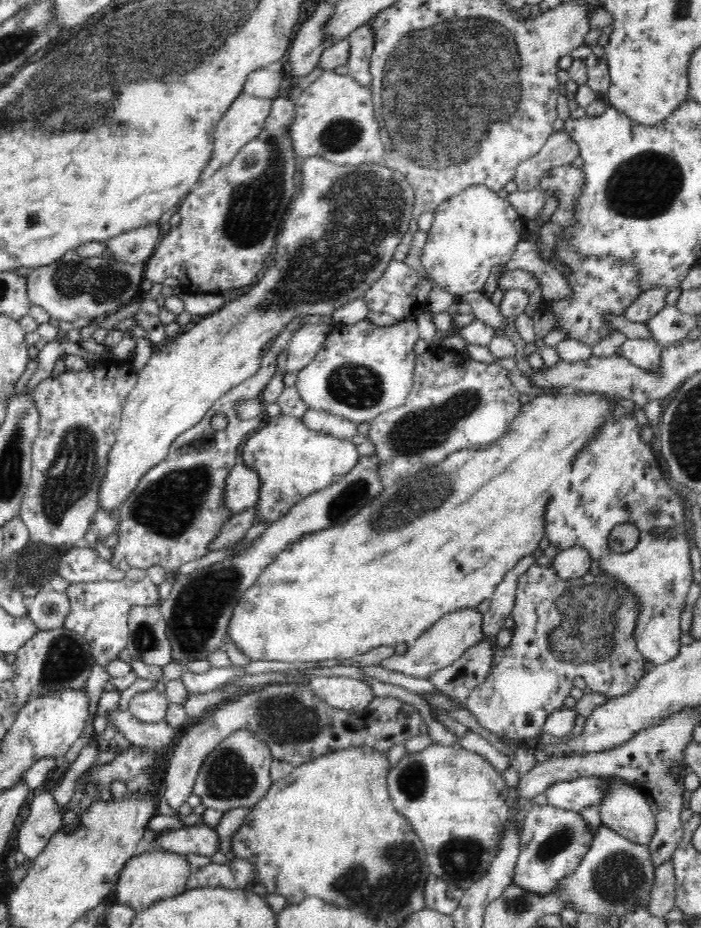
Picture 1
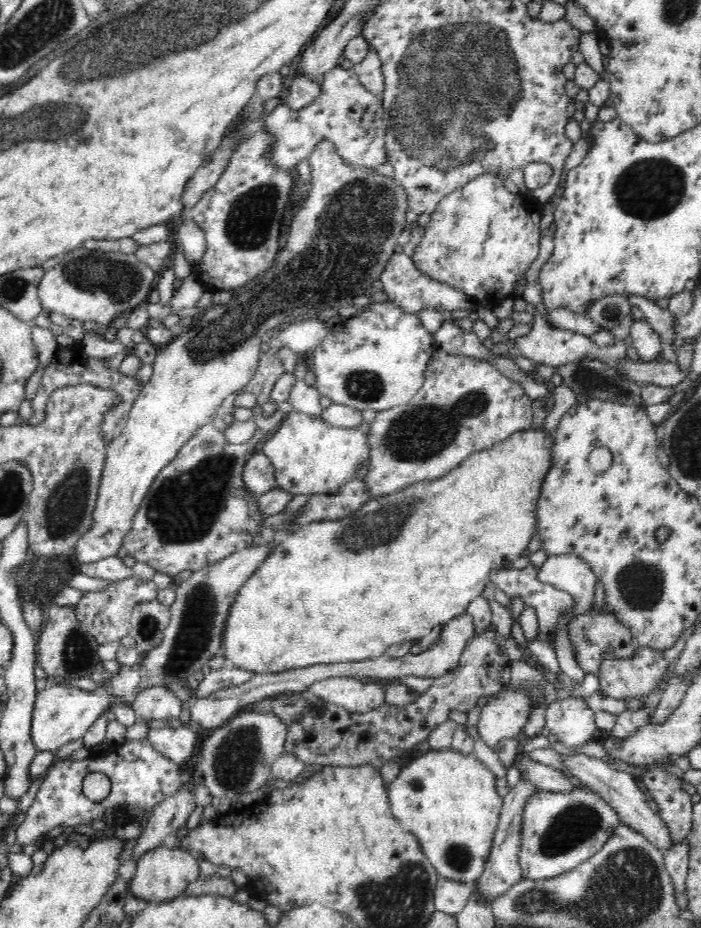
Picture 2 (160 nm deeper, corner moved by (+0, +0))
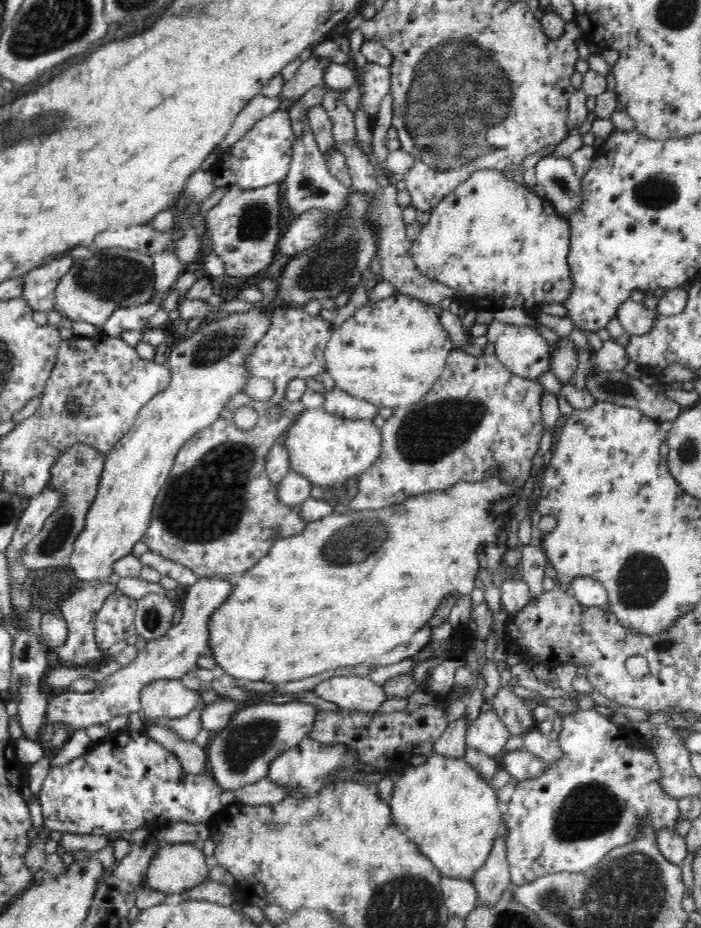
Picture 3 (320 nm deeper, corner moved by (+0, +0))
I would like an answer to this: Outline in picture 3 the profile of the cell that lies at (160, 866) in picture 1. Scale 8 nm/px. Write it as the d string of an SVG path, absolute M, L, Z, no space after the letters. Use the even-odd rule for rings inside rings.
M195 843L159 847L146 870L143 886L164 894L181 893L208 878L210 862L201 845Z

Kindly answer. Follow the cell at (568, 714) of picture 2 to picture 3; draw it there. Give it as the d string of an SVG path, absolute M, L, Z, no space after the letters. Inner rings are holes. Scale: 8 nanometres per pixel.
M596 708L589 710L578 709L573 713L566 714L563 717L562 732L557 739L561 748L561 757L553 763L550 763L545 771L536 778L518 781L514 792L509 801L509 806L506 814L502 814L502 823L507 827L507 859L510 865L510 878L512 884L522 886L534 882L541 876L556 873L572 873L584 872L598 864L610 850L618 848L624 844L628 844L632 838L636 836L636 826L642 820L648 820L649 825L656 831L662 828L673 829L680 822L680 809L678 809L678 799L668 795L666 791L662 791L662 787L658 786L660 780L660 765L656 761L654 749L646 747L642 743L640 735L632 729L631 724L628 726L615 726L609 718L605 718L601 713L596 711Z

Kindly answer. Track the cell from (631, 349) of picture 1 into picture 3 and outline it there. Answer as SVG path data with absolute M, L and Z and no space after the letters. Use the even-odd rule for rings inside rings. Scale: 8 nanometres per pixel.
M632 299L619 305L615 316L626 329L627 336L642 336L652 331L656 317L660 315L657 309L648 309Z

